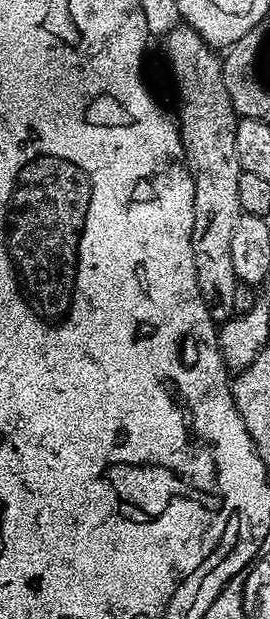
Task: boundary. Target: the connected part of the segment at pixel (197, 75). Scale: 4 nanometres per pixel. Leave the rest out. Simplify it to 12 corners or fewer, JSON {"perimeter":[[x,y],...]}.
{"perimeter":[[165,36],[193,176],[193,264],[216,324],[232,317],[237,124],[220,55]]}

